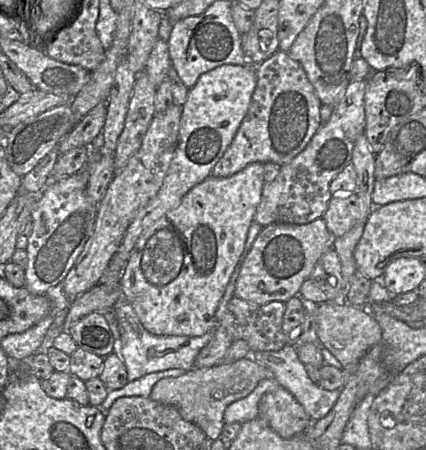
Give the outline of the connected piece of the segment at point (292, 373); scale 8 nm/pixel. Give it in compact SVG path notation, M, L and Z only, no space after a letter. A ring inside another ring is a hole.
M284 346L283 360L271 362L265 359L265 366L269 368L277 383L288 390L304 407L312 421L325 417L334 407L341 389L325 390L314 383L307 374L305 365L300 361L295 346Z

